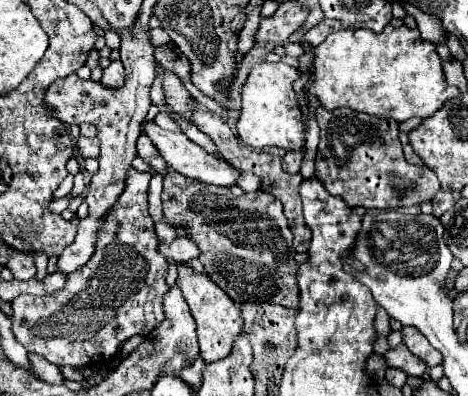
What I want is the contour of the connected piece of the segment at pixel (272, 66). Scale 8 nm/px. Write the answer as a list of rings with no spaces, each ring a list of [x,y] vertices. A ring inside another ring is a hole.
[[[262,61],[256,63],[242,87],[242,109],[240,119],[236,123],[238,137],[254,147],[282,147],[286,151],[290,149],[302,149],[304,147],[304,127],[302,127],[302,113],[296,103],[296,95],[292,91],[292,81],[300,77],[298,69],[284,65],[282,61],[270,63]]]

